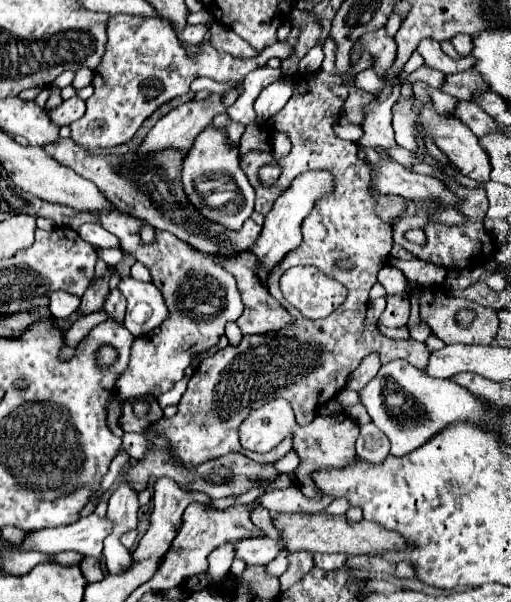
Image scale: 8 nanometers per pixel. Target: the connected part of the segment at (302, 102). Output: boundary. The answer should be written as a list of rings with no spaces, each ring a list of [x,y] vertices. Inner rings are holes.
[[[314,72],[310,80],[296,82],[294,94],[288,100],[288,104],[272,118],[270,132],[284,132],[288,134],[292,142],[292,150],[288,156],[280,158],[278,164],[282,166],[280,180],[270,186],[262,188],[258,184],[258,168],[266,164],[268,160],[276,160],[272,152],[262,150],[250,150],[240,158],[240,168],[246,172],[250,184],[256,192],[256,206],[254,210],[262,216],[270,212],[276,198],[290,188],[292,180],[300,176],[306,170],[328,170],[334,176],[334,188],[330,194],[320,198],[314,206],[314,210],[304,218],[302,222],[302,234],[304,240],[294,251],[289,252],[274,272],[270,272],[268,280],[268,292],[278,300],[286,302],[280,292],[280,276],[298,264],[310,264],[320,268],[326,276],[346,284],[348,298],[346,302],[332,312],[324,320],[316,322],[298,322],[294,328],[290,328],[290,334],[274,334],[272,338],[264,336],[250,336],[244,338],[240,346],[232,348],[226,346],[224,350],[218,350],[212,358],[204,358],[188,382],[188,390],[184,392],[178,412],[172,418],[162,418],[158,424],[154,424],[144,434],[124,434],[122,446],[118,452],[126,452],[130,458],[144,457],[150,450],[150,440],[156,432],[162,434],[170,446],[172,452],[182,464],[188,468],[194,468],[206,460],[218,458],[222,454],[230,452],[242,452],[248,458],[256,462],[276,462],[282,456],[286,456],[292,450],[293,440],[286,437],[275,448],[266,454],[244,450],[238,442],[238,426],[248,416],[252,408],[262,406],[264,402],[282,396],[292,404],[292,410],[296,414],[296,422],[308,424],[314,420],[314,414],[318,410],[318,404],[324,400],[332,400],[344,384],[348,382],[350,374],[360,366],[360,362],[376,352],[380,356],[382,364],[388,364],[392,360],[406,360],[416,368],[426,366],[426,360],[430,356],[426,344],[416,342],[412,338],[396,340],[386,338],[378,332],[378,328],[366,328],[364,316],[368,308],[368,292],[376,284],[376,274],[382,266],[388,262],[388,254],[392,250],[392,226],[382,222],[376,214],[376,200],[366,192],[366,180],[370,180],[368,164],[366,160],[358,158],[358,146],[354,142],[344,142],[336,138],[332,124],[340,118],[342,100],[336,98],[330,90],[332,84],[342,84],[340,78],[326,74],[326,72]],[[338,258],[348,258],[356,264],[356,270],[344,272],[334,266]]]

